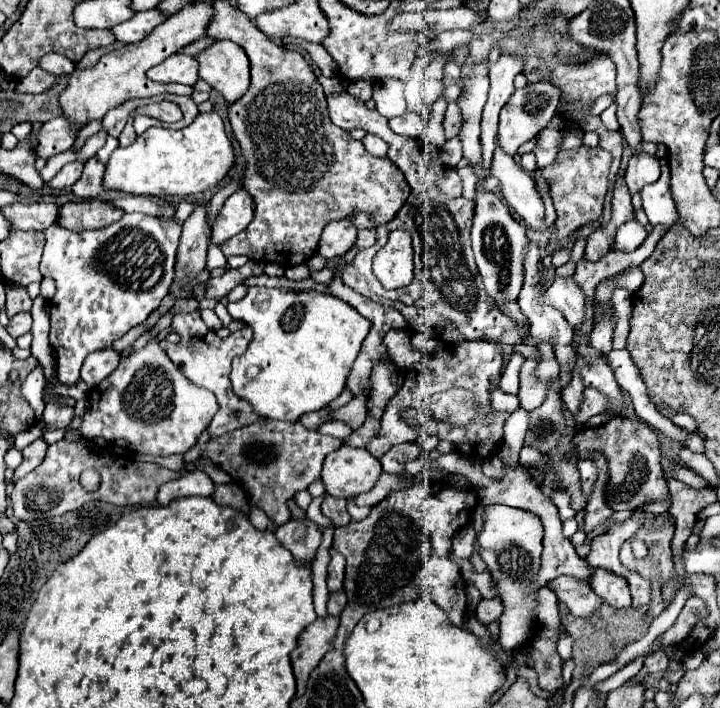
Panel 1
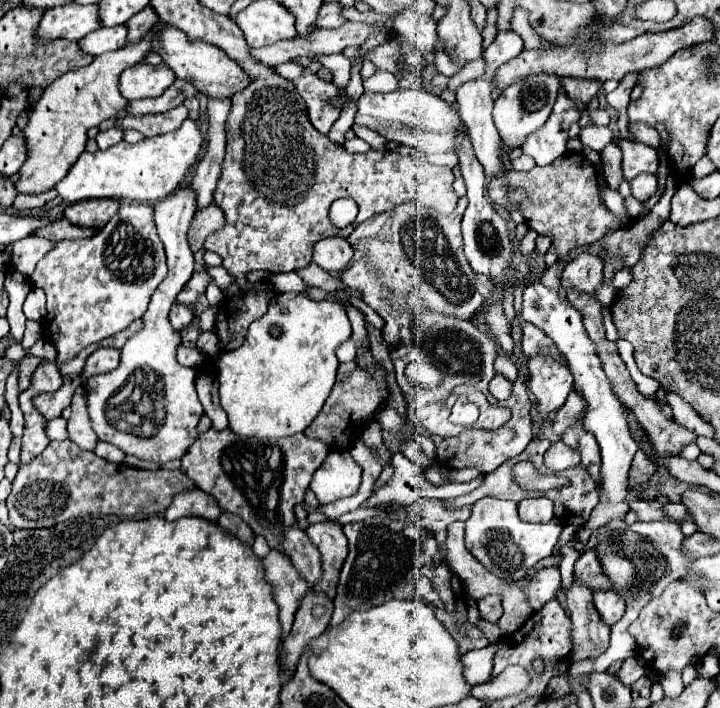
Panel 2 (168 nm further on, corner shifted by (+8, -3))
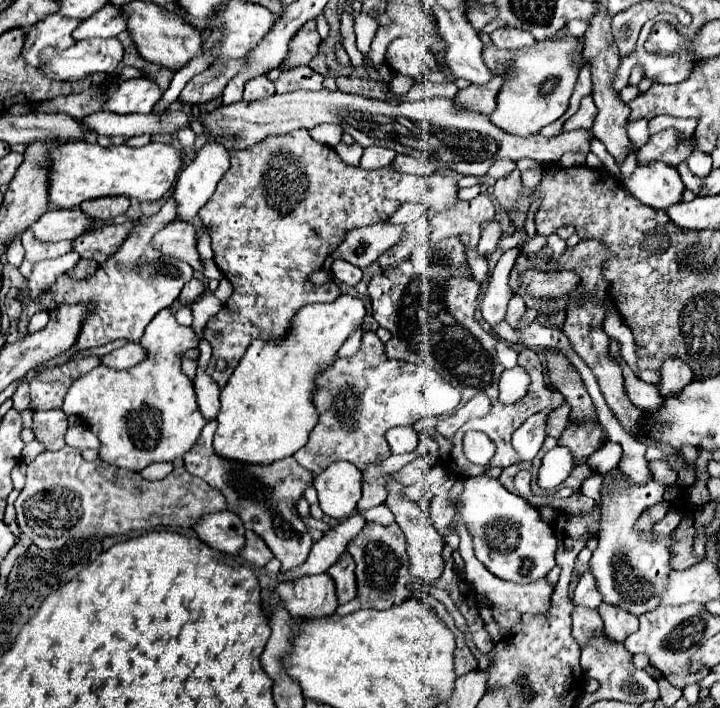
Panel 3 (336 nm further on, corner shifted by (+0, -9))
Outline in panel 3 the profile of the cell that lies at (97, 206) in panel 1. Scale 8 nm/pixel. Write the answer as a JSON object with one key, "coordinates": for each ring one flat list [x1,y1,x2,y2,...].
{"coordinates":[[101,197,81,203,81,211,95,221,113,221,129,209,127,197]]}

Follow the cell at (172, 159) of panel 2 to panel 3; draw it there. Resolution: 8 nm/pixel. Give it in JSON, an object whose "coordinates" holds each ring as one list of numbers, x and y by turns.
{"coordinates":[[71,141,63,147,57,147,53,153,51,165,51,203,61,209,79,207,87,199,123,195,139,201,159,201,175,183,183,159,181,151,167,143,149,143,145,147,127,147,127,145,91,145,85,141]]}

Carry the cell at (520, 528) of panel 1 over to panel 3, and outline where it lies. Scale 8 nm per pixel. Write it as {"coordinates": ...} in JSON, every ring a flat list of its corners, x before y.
{"coordinates":[[485,475,465,481,465,491,457,501,459,515,467,523,475,557,499,579,511,583,531,583,545,577,555,565,557,539,553,527,539,519,539,511,523,497,509,493,497,479]]}

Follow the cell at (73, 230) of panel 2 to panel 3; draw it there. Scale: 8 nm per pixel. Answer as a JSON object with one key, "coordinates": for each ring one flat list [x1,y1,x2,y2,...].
{"coordinates":[[125,221,121,225,101,225,97,229,85,231,73,241,73,249,83,257,83,259,93,259,101,263,107,259,107,255,115,253,119,245,127,239,129,231,133,229,133,221]]}

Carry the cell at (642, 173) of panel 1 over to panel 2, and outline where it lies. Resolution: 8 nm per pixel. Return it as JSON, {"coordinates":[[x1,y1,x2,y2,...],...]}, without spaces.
{"coordinates":[[623,139,619,141,619,147,623,151,623,175,627,181,635,179,639,173,655,173,659,165,657,149,645,143]]}

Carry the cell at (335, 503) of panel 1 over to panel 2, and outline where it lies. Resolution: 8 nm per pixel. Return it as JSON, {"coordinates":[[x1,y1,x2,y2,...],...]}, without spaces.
{"coordinates":[[333,521,311,525,307,529,309,539,315,541,315,547,321,553,321,565,323,565,323,577,313,589,315,591,321,589,323,593,327,593,329,599,333,599,337,593,339,571,347,557,347,537,343,535,341,529,343,527]]}

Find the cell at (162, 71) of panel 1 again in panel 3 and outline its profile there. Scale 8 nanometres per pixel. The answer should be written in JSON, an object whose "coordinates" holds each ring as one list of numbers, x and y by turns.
{"coordinates":[[147,77,127,79,113,89,113,95,109,95,103,109,123,115,149,113,153,105,161,99,161,95,163,95,161,87]]}

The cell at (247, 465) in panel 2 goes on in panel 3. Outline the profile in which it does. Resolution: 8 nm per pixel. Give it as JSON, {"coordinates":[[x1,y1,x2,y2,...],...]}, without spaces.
{"coordinates":[[209,421,203,427,195,447,191,447,191,451,183,457,185,469,191,475,197,475,203,481,207,481,213,489,221,491,227,503,227,511,239,515,245,529,251,529,259,537,263,537,267,547,281,561,281,573,287,573,303,565,311,553,313,539,297,513,297,501,303,497,305,489,313,485,315,473,301,467,295,461,295,457,285,457,269,465,251,465,251,463,225,459,217,455,213,449,215,429,217,429,217,421]]}

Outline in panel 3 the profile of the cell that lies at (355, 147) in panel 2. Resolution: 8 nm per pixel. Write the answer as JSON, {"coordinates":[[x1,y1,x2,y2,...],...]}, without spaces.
{"coordinates":[[337,143,337,147,333,147,337,151,337,155,349,163,349,165,359,165,361,157,363,157,363,147,359,147,359,143,353,145,345,145,345,143]]}

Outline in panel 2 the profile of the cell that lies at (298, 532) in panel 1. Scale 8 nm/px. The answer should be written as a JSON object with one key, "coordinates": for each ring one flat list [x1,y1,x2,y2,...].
{"coordinates":[[269,553,263,559,267,583,273,585,275,603,279,607,279,621,281,621,281,641,285,641,287,633,291,631,295,611,299,607,299,599,307,593,309,585,299,577,297,569,283,553]]}

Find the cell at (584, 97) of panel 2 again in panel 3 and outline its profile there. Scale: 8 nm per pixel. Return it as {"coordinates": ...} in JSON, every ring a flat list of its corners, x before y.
{"coordinates":[[591,95,583,97,578,111,571,116,571,119,565,121,565,131,573,131,575,129,591,130,596,115,597,107,593,103,593,97]]}

